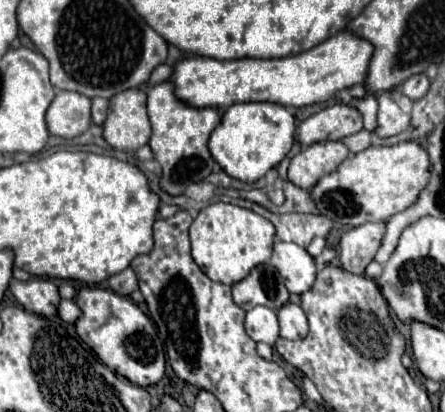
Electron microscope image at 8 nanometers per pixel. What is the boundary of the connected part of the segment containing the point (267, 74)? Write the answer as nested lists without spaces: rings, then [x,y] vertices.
[[[343,30],[311,50],[287,58],[241,58],[241,60],[215,60],[207,56],[185,58],[175,64],[173,82],[175,94],[197,108],[213,106],[219,110],[237,102],[277,102],[287,108],[301,108],[327,102],[337,92],[361,84],[367,76],[367,66],[375,46],[359,38],[353,30]]]

